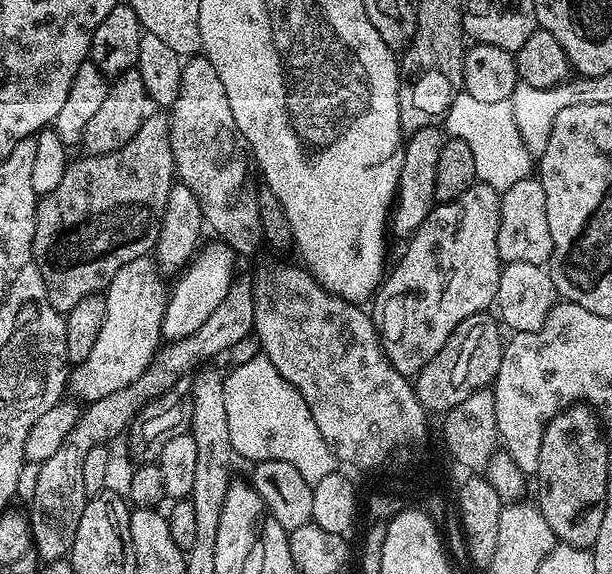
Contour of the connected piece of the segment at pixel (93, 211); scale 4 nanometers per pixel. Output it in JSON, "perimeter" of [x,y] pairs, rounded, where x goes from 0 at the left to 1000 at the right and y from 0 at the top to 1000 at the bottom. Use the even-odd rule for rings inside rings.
{"perimeter":[[[247,197],[234,209],[230,225],[222,235],[209,246],[198,260],[191,260],[176,270],[144,270],[137,268],[136,277],[129,277],[114,286],[106,301],[106,308],[100,315],[100,322],[93,322],[93,329],[87,329],[87,336],[69,341],[62,348],[57,364],[57,404],[54,406],[54,441],[67,469],[67,483],[77,498],[77,523],[87,531],[87,538],[93,538],[98,545],[108,545],[119,538],[119,531],[126,531],[126,524],[132,524],[132,517],[141,514],[158,514],[173,509],[176,497],[185,490],[185,483],[191,476],[191,469],[198,469],[198,462],[211,462],[211,455],[217,455],[224,448],[252,439],[253,422],[263,406],[263,385],[270,378],[270,350],[276,350],[276,329],[279,321],[288,317],[286,282],[283,280],[283,260],[279,258],[279,211],[271,199]]]}

